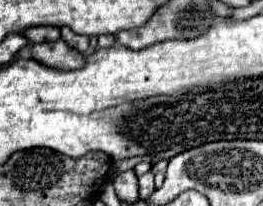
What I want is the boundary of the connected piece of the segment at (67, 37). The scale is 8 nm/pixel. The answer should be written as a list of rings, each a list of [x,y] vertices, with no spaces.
[[[63,27],[63,29],[61,29],[61,39],[63,39],[69,47],[77,49],[79,53],[85,53],[85,51],[89,49],[89,37],[77,35],[77,33],[73,33],[69,27]]]

